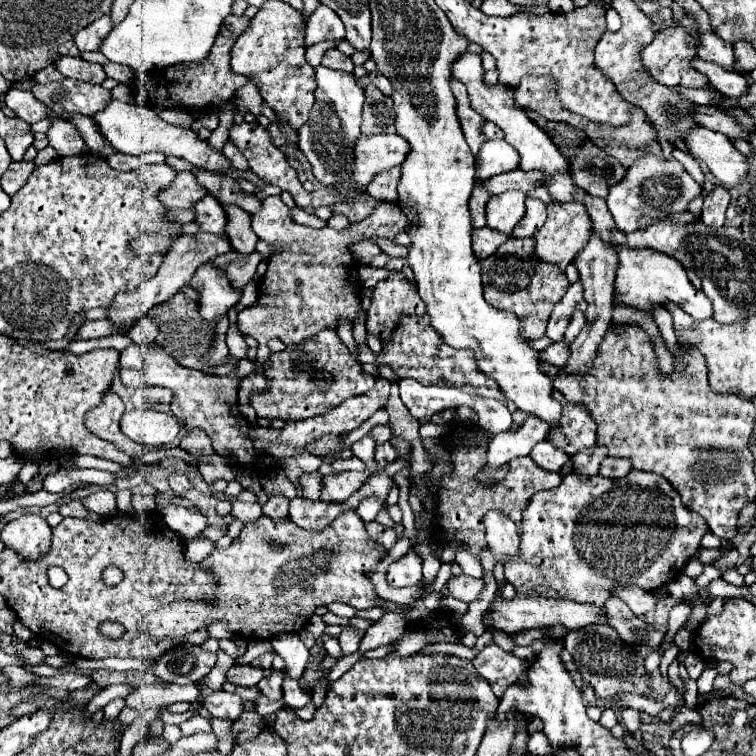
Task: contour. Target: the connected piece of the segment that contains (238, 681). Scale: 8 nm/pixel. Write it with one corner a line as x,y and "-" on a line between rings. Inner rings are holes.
232,666
228,672
226,672
226,680
236,684
236,686
256,686
262,676
266,676
268,670
260,670
260,668
254,668
254,666

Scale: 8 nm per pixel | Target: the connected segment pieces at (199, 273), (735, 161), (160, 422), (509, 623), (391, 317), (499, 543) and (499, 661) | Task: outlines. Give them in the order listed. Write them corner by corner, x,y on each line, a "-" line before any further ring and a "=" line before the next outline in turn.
202,264
194,272
190,286
200,294
197,301
200,315
214,326
218,325
218,316
226,314
240,300
234,288
230,286
226,274
220,274
218,268
212,264
=
690,128
684,144
688,154
702,160
722,186
736,186
750,172
746,158
720,132
=
132,410
122,416
122,432
138,444
170,444
182,430
174,414
156,410
=
518,594
512,600
496,596
490,602
490,610
488,610
490,618
492,618
492,628
498,628
506,634
512,632
520,632
524,628
542,628
542,626
556,626
562,624
568,630
578,630
584,628
588,624
606,624
606,610
594,608
590,604
578,604
578,602
570,602
570,600
556,600
556,598
544,598
538,594
=
392,270
386,280
380,280
372,290
370,308
366,312
366,328
368,332
374,332
380,336
380,340
386,340
390,336
390,328
406,316
426,314
426,304
418,294
418,288
414,282
410,282
404,272
=
490,510
484,514
484,526
486,526
486,542
490,550
494,552
496,560
506,562
518,554
518,530
516,524
502,514
500,510
=
488,644
482,652
478,652
472,664
490,682
498,698
504,694
504,690
510,684
516,684
518,676
526,668
526,664
520,658
516,658
510,652
504,652
496,644

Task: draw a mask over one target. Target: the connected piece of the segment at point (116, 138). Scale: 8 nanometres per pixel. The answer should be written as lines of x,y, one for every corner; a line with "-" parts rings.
110,98
100,112
92,114
92,120
98,126
100,136
116,152
142,156
142,154
154,150
154,152
162,152
166,156
180,156
180,158
188,160
190,164
200,166
204,170
216,170
218,172
218,170
228,170
230,168
230,164
224,158
224,154
218,154
212,148
208,148
208,144
204,140
200,140
194,130
184,130
184,128
178,128
178,126
170,126
154,110
150,110
146,106
126,104
122,100

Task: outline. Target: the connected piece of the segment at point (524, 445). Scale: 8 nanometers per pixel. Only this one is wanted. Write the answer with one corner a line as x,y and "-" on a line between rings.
530,416
516,432
508,430
508,432
496,434
488,444
486,466
482,468
482,474
486,474
488,478
494,478
496,472
510,460
528,456
530,450
548,436
548,432
550,432
550,424
546,424
544,420
538,420
536,416

